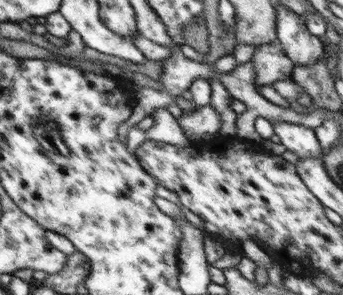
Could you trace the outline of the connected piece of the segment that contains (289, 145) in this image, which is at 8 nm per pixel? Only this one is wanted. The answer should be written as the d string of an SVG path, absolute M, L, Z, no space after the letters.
M276 121L272 124L277 137L280 137L280 143L285 145L287 151L293 151L300 159L322 155L321 145L315 136L314 128L287 121Z

